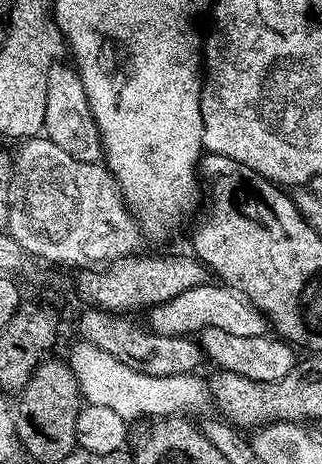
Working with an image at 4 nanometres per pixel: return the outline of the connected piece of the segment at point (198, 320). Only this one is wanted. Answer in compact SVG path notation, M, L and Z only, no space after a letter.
M206 283L175 295L175 299L154 305L148 310L148 328L161 336L188 337L200 334L203 329L222 329L231 331L231 335L251 335L260 337L266 332L266 318L249 300L230 285L224 283Z

